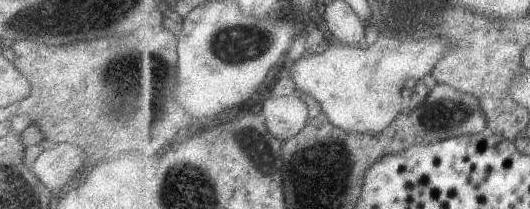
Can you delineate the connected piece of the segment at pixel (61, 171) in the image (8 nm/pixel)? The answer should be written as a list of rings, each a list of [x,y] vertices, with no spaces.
[[[57,143],[43,149],[31,163],[31,171],[49,189],[61,189],[69,177],[83,165],[85,153],[73,143]]]

